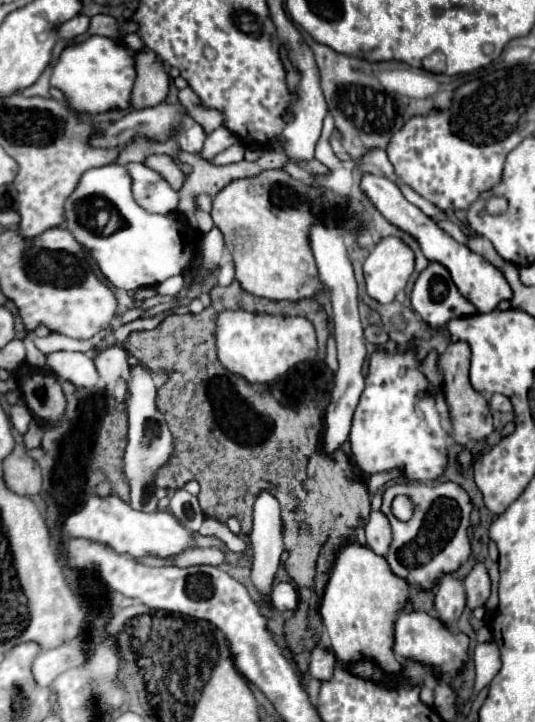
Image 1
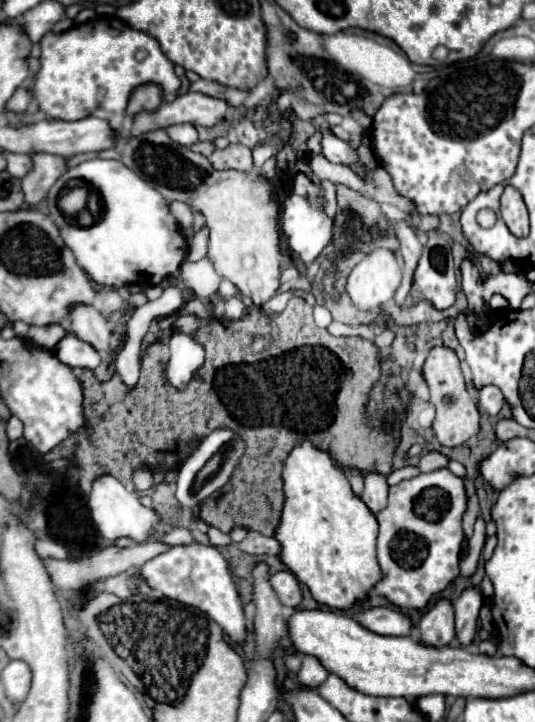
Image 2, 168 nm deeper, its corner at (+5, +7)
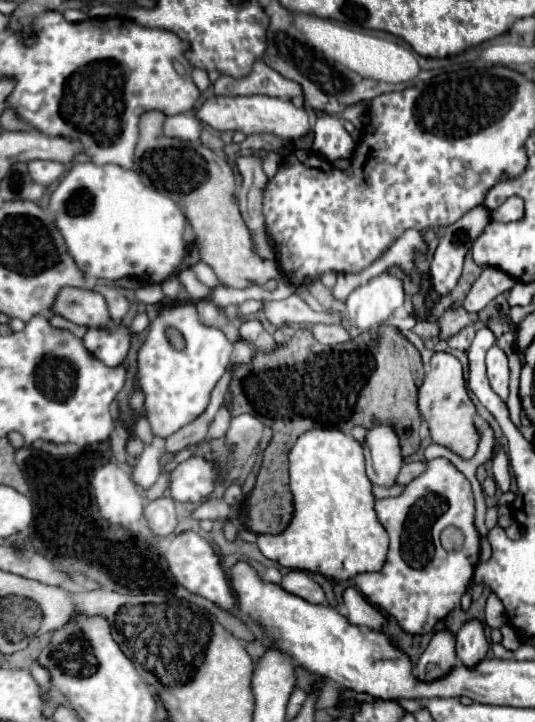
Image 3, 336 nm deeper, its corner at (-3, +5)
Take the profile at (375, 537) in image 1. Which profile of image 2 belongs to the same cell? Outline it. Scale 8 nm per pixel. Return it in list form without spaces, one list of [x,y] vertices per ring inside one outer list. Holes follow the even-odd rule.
[[[376,471],[364,473],[364,493],[362,493],[362,501],[372,509],[372,513],[378,513],[380,509],[384,509],[386,499],[388,499],[386,475],[376,473]]]

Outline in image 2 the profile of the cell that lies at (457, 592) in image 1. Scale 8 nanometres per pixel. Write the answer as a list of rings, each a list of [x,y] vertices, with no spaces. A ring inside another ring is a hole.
[[[438,601],[430,611],[426,611],[418,625],[420,643],[432,647],[450,645],[454,639],[454,609],[450,601]]]

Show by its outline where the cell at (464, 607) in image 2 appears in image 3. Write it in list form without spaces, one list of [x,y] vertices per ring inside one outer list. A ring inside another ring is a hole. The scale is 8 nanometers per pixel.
[[[476,617],[468,619],[456,633],[456,653],[458,659],[468,667],[486,657],[488,641],[484,635],[484,625]]]

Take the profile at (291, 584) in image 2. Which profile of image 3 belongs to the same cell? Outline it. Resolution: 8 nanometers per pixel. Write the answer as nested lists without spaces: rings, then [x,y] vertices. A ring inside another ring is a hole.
[[[290,571],[288,575],[284,575],[282,589],[296,597],[302,597],[308,603],[324,603],[322,587],[314,583],[304,571]]]

